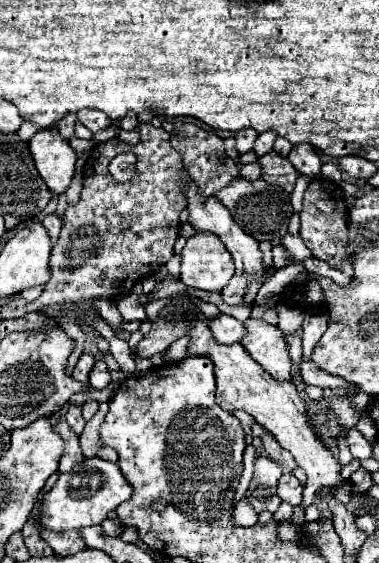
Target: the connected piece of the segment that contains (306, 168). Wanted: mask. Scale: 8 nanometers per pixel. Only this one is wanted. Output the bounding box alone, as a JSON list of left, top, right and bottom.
[288,144,322,176]

